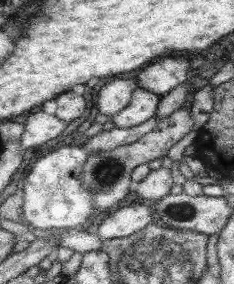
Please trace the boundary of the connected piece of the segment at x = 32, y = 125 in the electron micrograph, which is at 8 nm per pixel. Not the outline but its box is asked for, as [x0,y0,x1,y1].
[22,111,66,147]

